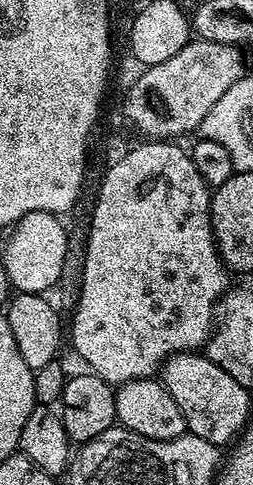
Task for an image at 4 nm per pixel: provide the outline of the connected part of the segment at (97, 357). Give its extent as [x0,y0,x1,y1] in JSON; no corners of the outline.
[71,140,231,386]

